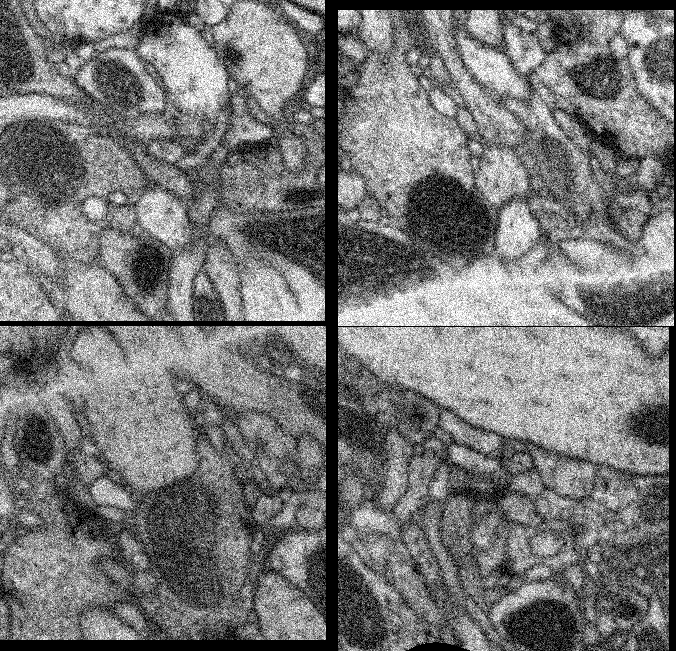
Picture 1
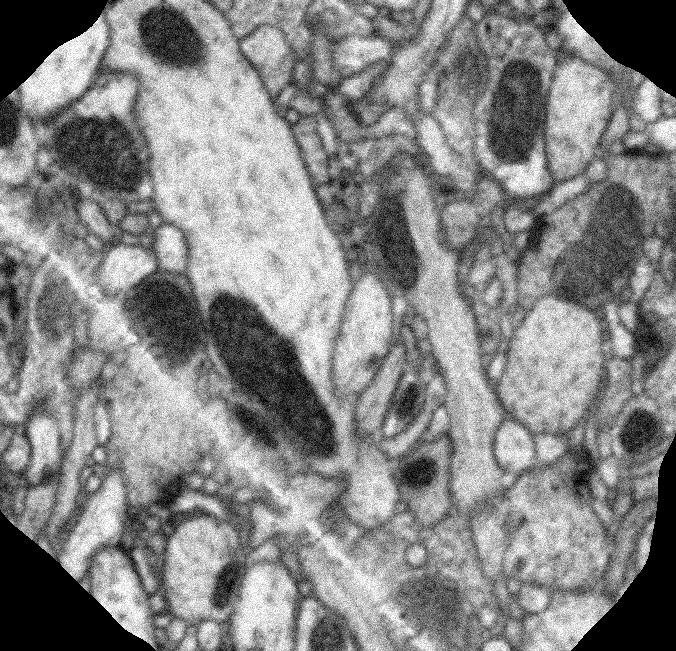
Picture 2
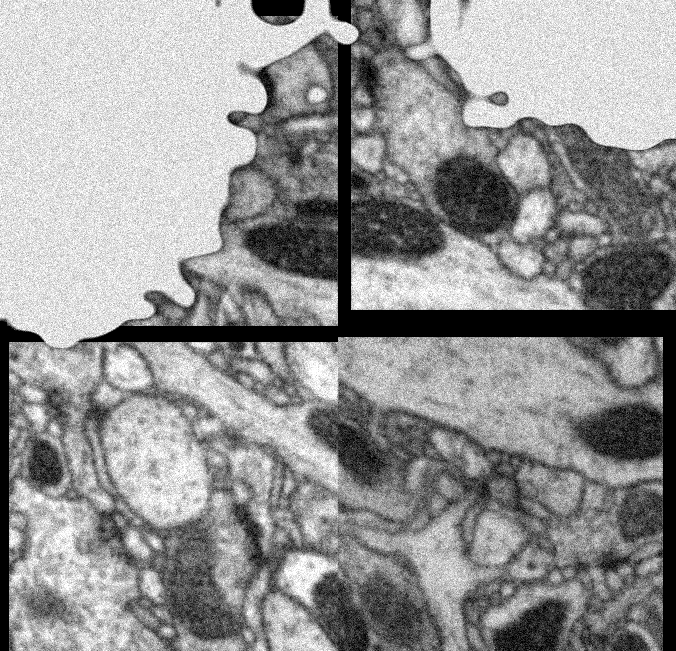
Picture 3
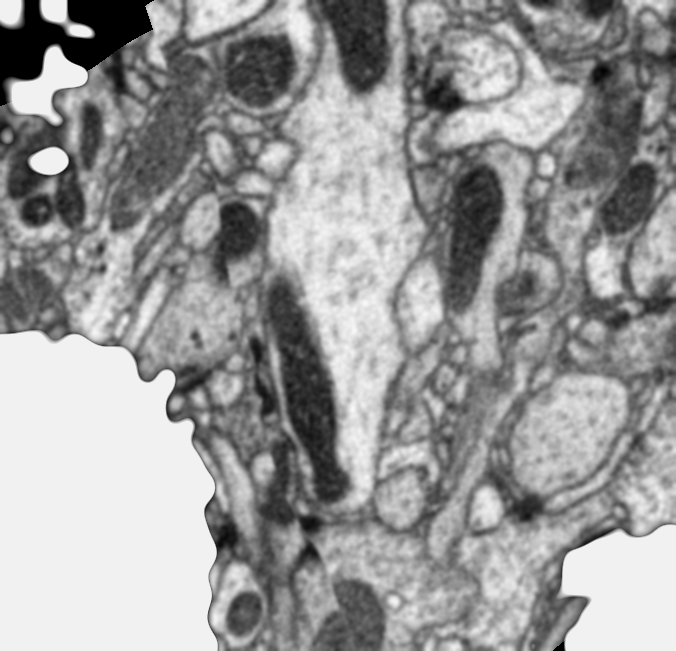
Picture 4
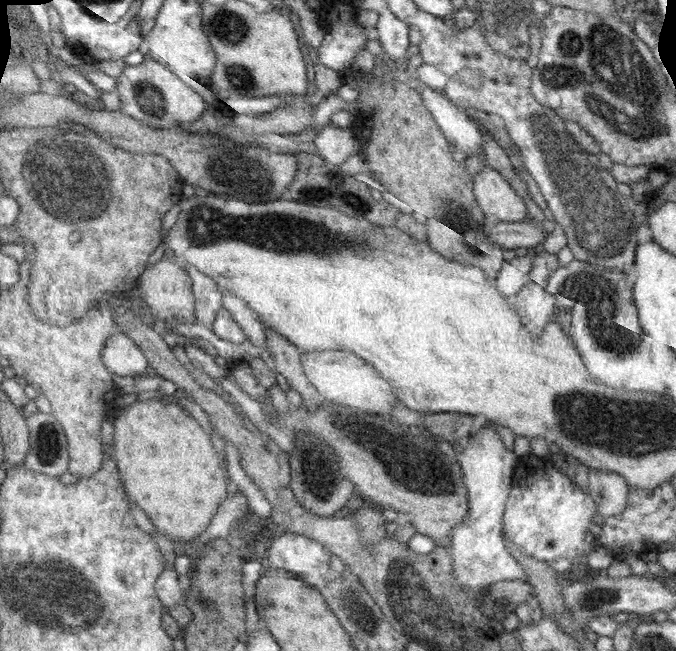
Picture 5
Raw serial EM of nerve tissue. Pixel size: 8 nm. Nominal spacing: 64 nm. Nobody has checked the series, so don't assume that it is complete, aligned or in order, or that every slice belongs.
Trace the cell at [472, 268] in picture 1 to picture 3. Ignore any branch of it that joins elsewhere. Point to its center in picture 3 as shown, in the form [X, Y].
[526, 261]

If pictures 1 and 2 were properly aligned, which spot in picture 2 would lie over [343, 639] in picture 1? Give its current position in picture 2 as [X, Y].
[544, 86]

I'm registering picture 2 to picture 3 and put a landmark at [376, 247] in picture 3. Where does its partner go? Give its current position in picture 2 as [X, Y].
[271, 348]

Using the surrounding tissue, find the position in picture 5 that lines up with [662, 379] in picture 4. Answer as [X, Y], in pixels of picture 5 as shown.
[179, 571]

